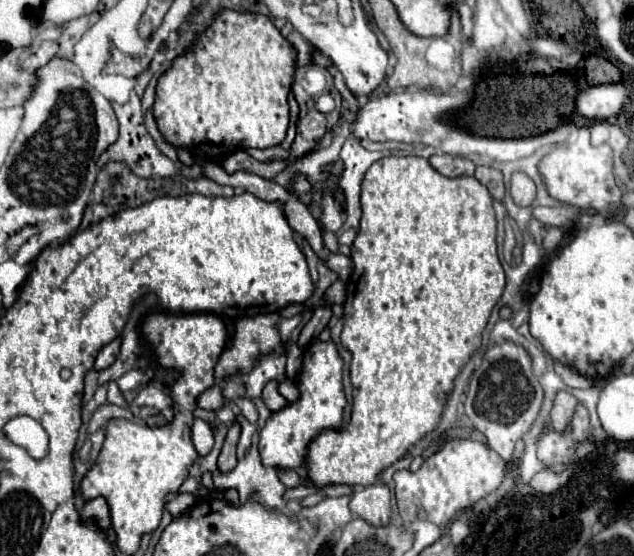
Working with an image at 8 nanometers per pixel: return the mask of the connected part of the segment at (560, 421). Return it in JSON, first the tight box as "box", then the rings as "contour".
{"box":[551,391,577,431],"contour":[[[557,391],[553,401],[553,411],[551,411],[551,425],[559,431],[567,429],[567,423],[575,411],[575,405],[577,405],[577,399],[571,393]]]}

